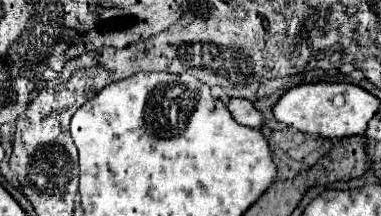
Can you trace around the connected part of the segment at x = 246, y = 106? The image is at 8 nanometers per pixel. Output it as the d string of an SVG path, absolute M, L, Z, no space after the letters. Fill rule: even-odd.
M231 98L225 108L229 108L229 114L243 126L249 126L249 128L261 128L263 126L263 118L261 118L261 112L257 112L253 108L253 104L245 98Z

